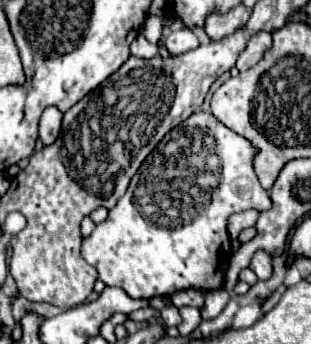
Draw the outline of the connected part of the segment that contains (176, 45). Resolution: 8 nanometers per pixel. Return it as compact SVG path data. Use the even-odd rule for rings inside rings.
M181 28L177 32L171 32L167 36L167 42L165 42L167 50L171 54L183 54L183 52L189 52L189 50L195 50L199 46L199 40L197 36L189 30L189 28Z

